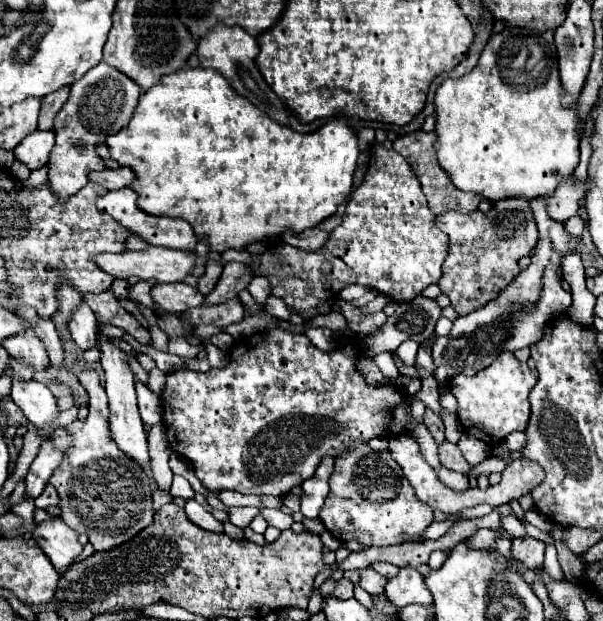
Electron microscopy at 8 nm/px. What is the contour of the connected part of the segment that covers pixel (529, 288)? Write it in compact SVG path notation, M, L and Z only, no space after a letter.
M532 199L530 209L534 221L540 231L540 241L532 255L532 265L520 273L520 277L510 283L508 289L500 293L498 299L480 307L464 317L454 321L454 329L448 337L438 337L432 351L434 351L434 379L442 385L448 383L454 375L476 375L484 367L488 367L502 351L516 351L522 347L530 347L532 343L540 341L542 325L562 315L572 305L572 295L562 289L560 279L556 279L556 267L562 261L562 255L568 251L578 249L578 241L570 239L564 231L562 223L552 223L546 213L544 199Z

